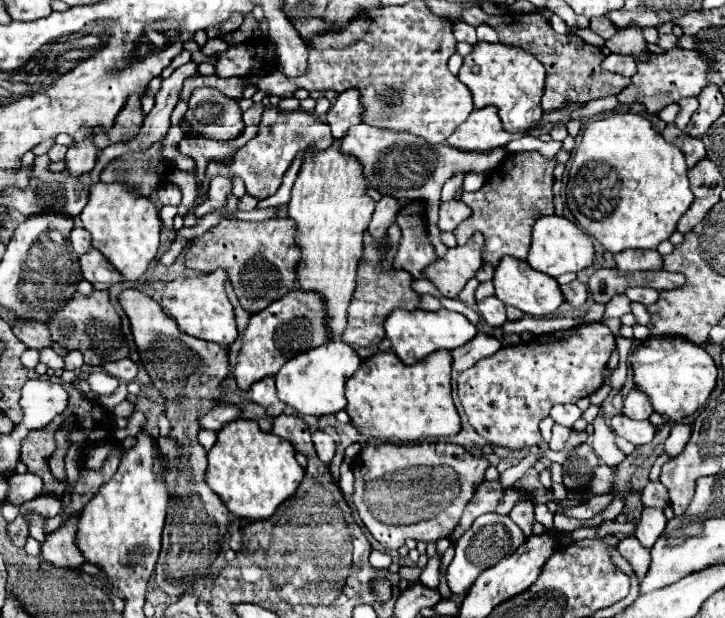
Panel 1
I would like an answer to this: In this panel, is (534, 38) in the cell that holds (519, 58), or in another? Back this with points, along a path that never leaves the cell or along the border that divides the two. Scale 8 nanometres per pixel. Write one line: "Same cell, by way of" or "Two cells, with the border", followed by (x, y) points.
Two cells, with the border (514, 44), (530, 51), (530, 54), (533, 54), (546, 69), (546, 81), (541, 99), (542, 112)

